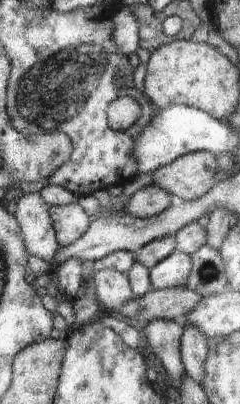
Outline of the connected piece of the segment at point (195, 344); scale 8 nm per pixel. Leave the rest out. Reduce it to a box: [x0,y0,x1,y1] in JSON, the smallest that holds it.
[180,326,208,385]

